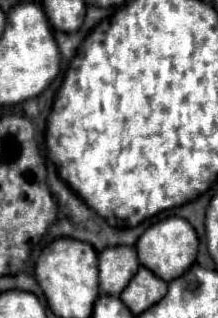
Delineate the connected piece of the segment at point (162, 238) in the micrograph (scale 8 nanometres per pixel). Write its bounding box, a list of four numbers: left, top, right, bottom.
[136,216,198,282]

